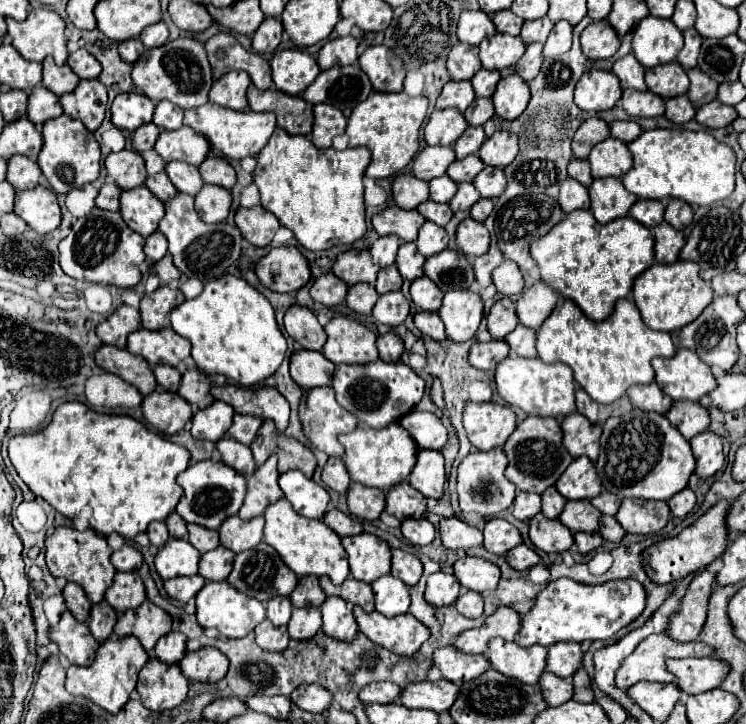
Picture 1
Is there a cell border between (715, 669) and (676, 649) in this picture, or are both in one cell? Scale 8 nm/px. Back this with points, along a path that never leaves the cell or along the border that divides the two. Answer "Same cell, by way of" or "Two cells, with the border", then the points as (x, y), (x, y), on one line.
Two cells, with the border (676, 681), (676, 677), (672, 675), (671, 671), (668, 671), (666, 665), (666, 661), (670, 659), (670, 657), (680, 659), (690, 657), (716, 657)

